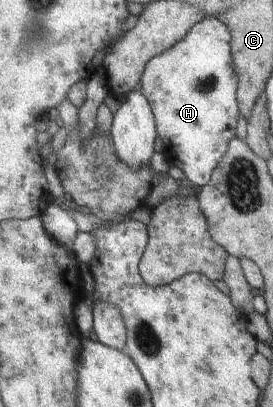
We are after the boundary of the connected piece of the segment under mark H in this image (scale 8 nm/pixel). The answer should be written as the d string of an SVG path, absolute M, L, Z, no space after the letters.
M205 17L189 31L189 34L171 50L149 61L143 78L143 94L152 104L157 121L157 130L165 144L165 158L169 166L177 166L186 180L195 188L204 187L212 179L213 171L229 150L229 145L237 136L240 101L240 83L234 63L232 32L219 17Z

